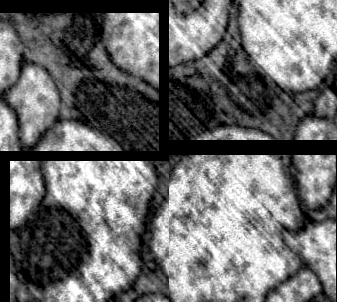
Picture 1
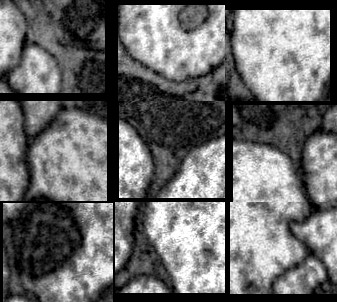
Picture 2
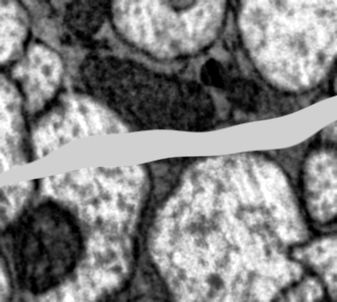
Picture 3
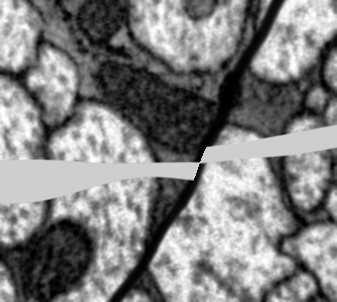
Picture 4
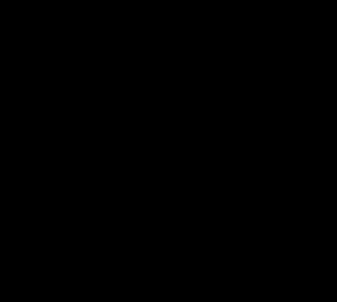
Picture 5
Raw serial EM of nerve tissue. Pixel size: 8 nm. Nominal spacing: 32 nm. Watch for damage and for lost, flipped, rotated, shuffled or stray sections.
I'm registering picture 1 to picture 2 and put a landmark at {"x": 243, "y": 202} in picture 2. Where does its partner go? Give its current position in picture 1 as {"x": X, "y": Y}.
{"x": 237, "y": 215}

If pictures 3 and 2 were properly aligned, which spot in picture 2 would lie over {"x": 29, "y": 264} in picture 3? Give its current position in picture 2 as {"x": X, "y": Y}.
{"x": 26, "y": 250}

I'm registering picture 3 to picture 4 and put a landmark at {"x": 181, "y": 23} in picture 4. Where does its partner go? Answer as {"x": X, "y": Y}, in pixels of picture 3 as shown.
{"x": 164, "y": 14}

